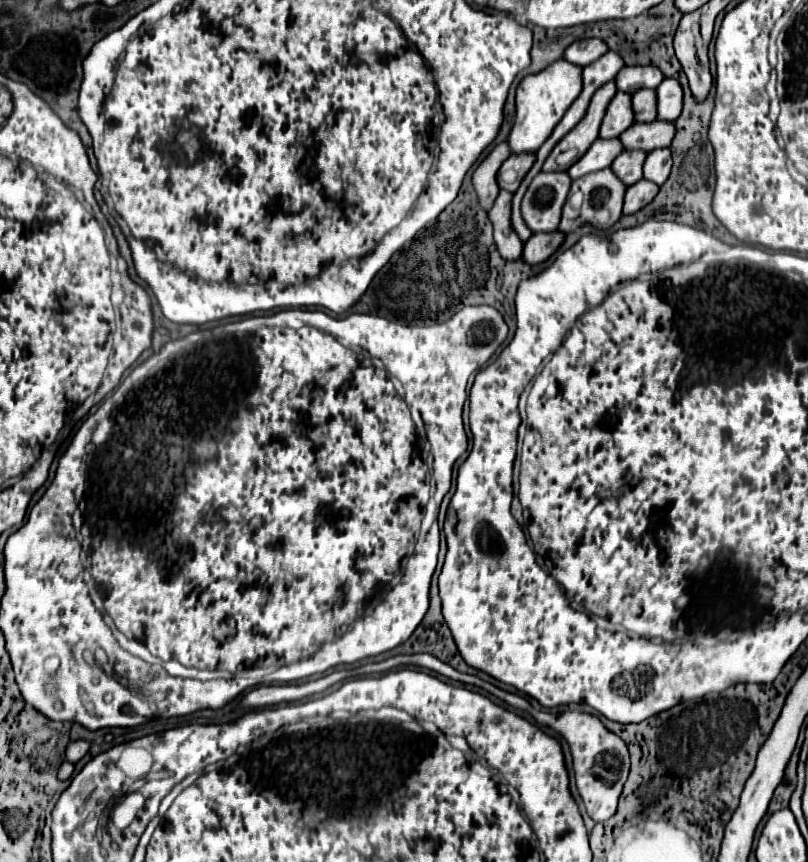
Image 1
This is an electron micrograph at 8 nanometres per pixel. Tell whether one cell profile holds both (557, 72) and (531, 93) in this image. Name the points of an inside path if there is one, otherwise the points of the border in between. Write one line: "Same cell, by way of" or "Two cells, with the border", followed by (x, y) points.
Same cell, by way of (547, 82)

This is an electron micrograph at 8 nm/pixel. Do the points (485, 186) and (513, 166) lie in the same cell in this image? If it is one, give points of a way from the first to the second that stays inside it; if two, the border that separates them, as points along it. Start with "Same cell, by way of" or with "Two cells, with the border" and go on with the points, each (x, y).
Two cells, with the border (501, 190), (497, 182), (497, 174), (502, 163), (511, 154)

